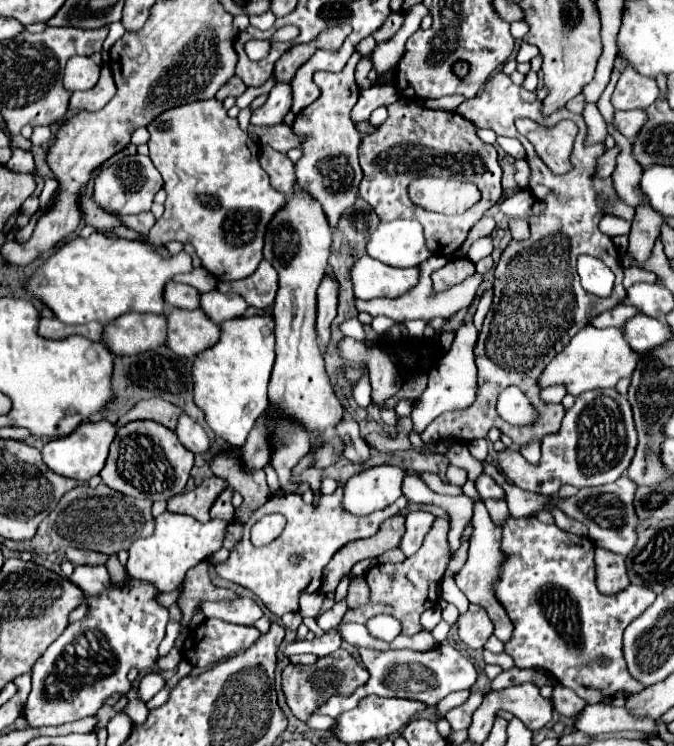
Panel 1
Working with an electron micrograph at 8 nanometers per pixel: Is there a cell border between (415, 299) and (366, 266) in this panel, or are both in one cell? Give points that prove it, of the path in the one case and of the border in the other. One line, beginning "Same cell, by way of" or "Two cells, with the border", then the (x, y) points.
Two cells, with the border (354, 298), (371, 300), (398, 297), (408, 292), (411, 287), (417, 284), (419, 278), (418, 266)

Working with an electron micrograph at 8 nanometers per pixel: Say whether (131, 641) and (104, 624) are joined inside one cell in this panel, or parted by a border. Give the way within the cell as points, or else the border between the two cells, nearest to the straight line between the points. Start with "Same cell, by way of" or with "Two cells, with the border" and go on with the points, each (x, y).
Same cell, by way of (120, 634)

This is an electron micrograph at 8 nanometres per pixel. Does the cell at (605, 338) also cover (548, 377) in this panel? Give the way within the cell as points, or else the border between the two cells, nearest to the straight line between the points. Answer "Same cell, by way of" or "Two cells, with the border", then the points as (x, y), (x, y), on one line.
Same cell, by way of (576, 357)

